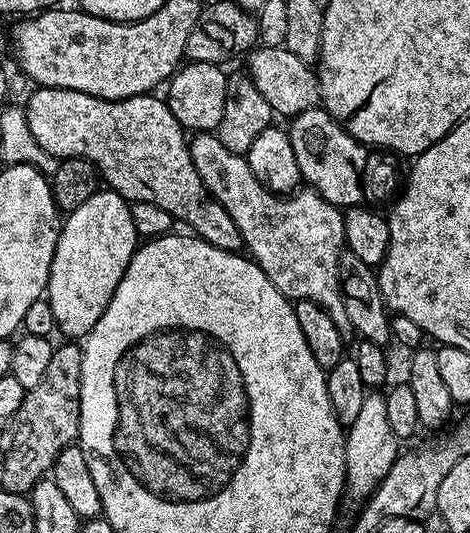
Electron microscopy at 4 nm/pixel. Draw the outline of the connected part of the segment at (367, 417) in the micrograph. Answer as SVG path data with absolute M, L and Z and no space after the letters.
M366 394L363 410L355 417L355 421L345 431L345 490L346 500L364 504L373 491L381 484L383 477L395 465L399 454L399 440L391 429L391 420L387 417L387 401L384 394Z

